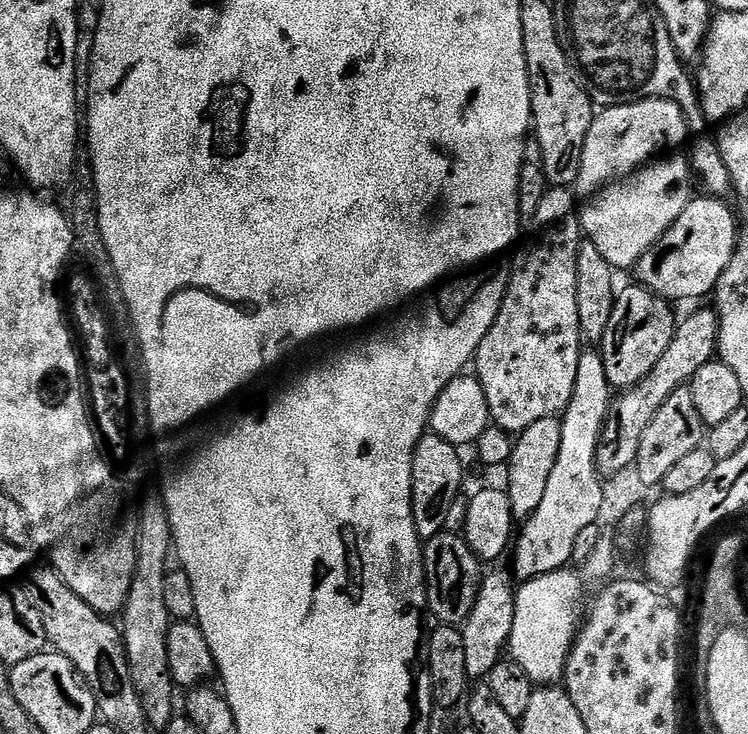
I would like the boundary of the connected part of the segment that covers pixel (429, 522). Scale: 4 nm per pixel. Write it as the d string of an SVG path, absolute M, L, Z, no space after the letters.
M426 434L418 442L414 450L414 466L412 467L412 513L416 529L421 541L426 542L430 538L439 536L441 532L449 527L448 519L452 516L452 507L460 496L460 487L464 484L464 460L460 457L461 449L444 441L442 437L435 434Z

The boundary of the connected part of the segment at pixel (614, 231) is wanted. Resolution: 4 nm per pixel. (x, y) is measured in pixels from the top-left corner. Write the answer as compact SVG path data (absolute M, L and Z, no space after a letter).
M639 100L633 104L619 104L616 108L603 109L593 118L582 146L580 172L577 174L574 192L582 201L578 215L583 235L592 239L596 247L593 249L597 253L607 254L608 263L613 269L631 269L694 199L694 180L690 175L686 155L690 135L684 114L678 107L672 100Z

